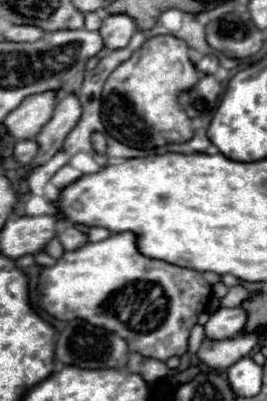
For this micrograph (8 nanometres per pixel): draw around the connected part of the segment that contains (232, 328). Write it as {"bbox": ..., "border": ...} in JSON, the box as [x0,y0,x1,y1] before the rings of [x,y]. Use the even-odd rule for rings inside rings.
{"bbox":[204,307,246,341],"border":[[[220,307],[216,313],[212,313],[208,323],[204,325],[206,337],[214,337],[216,341],[230,339],[240,333],[244,323],[246,323],[246,313],[242,311],[242,307],[234,307],[234,309]]]}

